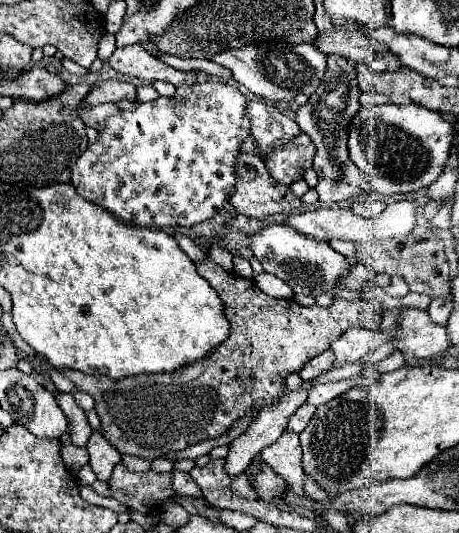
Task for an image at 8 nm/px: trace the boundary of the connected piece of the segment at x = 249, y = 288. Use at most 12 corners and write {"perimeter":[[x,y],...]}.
{"perimeter":[[195,262],[229,336],[205,360],[123,380],[59,368],[103,436],[153,460],[225,436],[381,302],[267,296]]}

